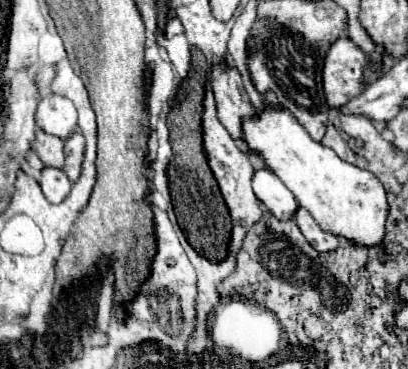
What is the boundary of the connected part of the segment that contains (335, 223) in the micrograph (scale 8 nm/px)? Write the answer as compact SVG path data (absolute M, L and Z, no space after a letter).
M271 90L263 94L263 104L265 106L261 112L257 112L255 116L243 118L243 124L241 124L249 148L257 152L259 158L265 162L265 166L281 178L281 182L299 200L299 206L307 208L321 228L337 236L345 236L347 240L353 240L355 244L365 244L365 246L381 244L381 236L385 236L385 216L387 216L389 204L387 204L387 192L377 180L377 176L349 162L343 162L331 148L325 148L323 144L311 140L307 130L297 122L297 118L285 106L279 104L277 96Z

